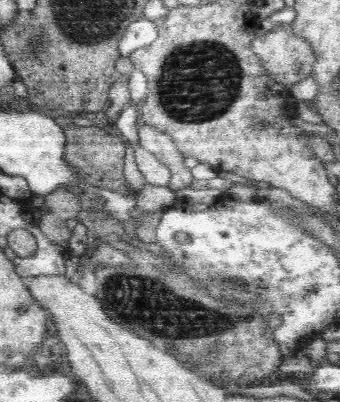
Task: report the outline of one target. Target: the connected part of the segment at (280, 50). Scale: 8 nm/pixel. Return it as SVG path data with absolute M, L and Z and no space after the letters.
M290 25L275 27L264 35L258 34L251 42L250 50L258 56L263 69L276 85L282 84L290 87L303 79L308 79L312 75L312 69L316 63L316 54L310 43L306 42L304 38L296 36Z

